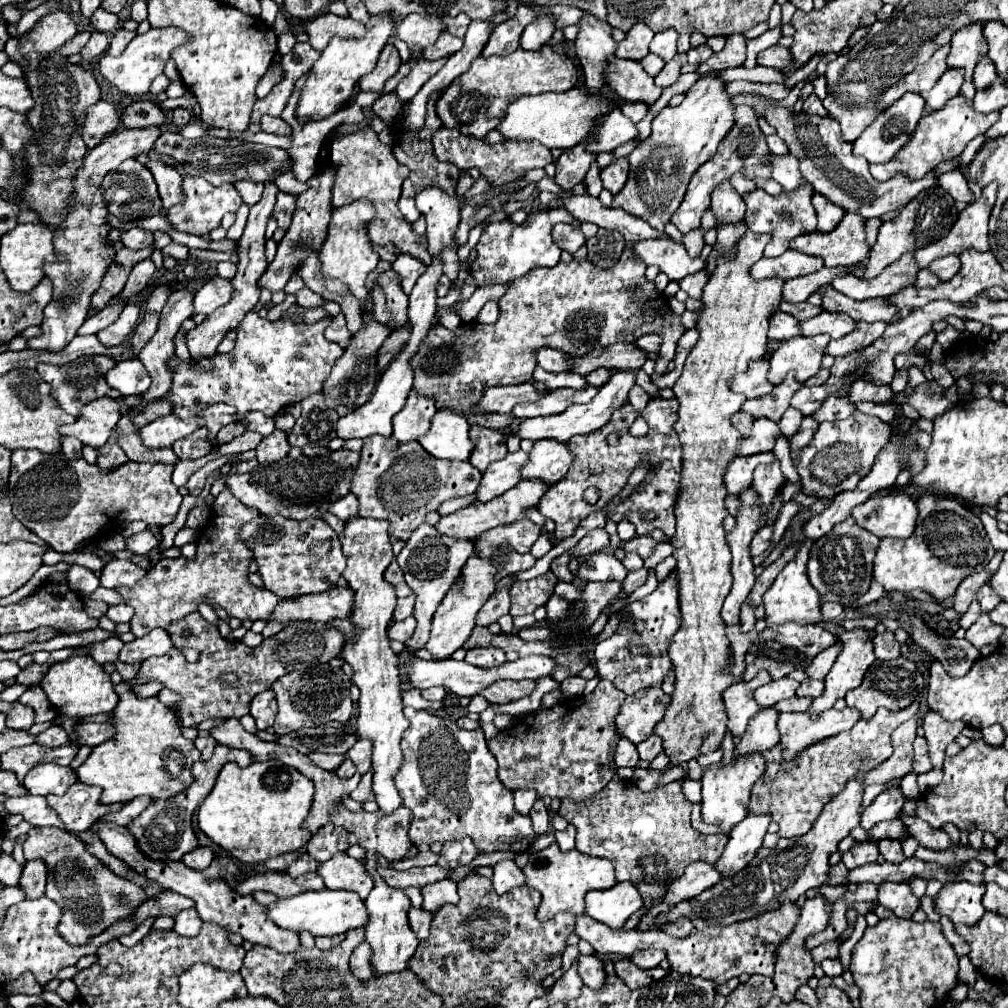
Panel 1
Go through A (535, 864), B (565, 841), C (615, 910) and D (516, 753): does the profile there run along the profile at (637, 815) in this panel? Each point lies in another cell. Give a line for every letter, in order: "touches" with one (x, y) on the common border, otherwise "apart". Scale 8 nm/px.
A: touches (599, 857)
B: touches (575, 833)
C: touches (636, 888)
D: touches (591, 796)

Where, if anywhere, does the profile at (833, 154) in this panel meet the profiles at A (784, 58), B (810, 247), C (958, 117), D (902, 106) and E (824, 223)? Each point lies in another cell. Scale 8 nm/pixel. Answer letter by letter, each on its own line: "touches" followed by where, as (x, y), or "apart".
A: apart
B: touches (857, 213)
C: touches (895, 173)
D: touches (859, 154)
E: touches (830, 200)

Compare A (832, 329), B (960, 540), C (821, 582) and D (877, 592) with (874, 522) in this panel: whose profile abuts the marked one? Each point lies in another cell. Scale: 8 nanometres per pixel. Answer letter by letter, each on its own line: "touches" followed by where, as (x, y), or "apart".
A: apart
B: touches (914, 527)
C: touches (864, 528)
D: apart

